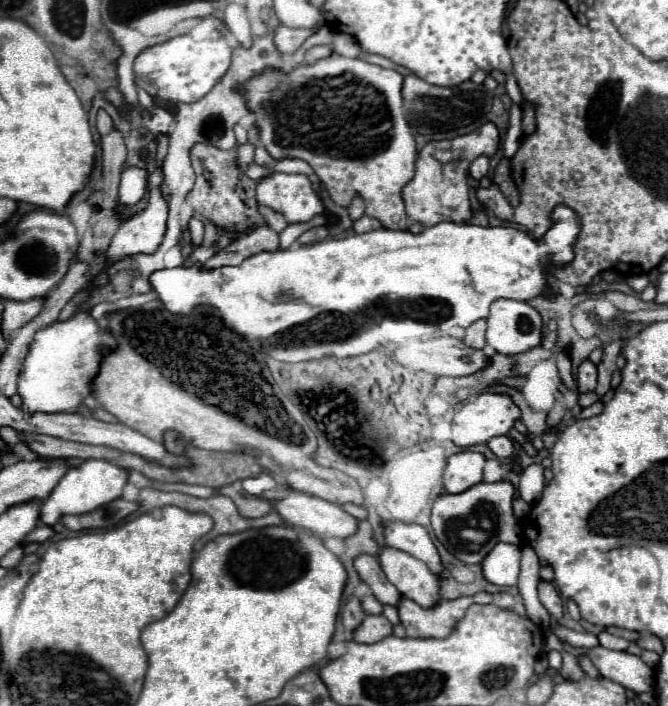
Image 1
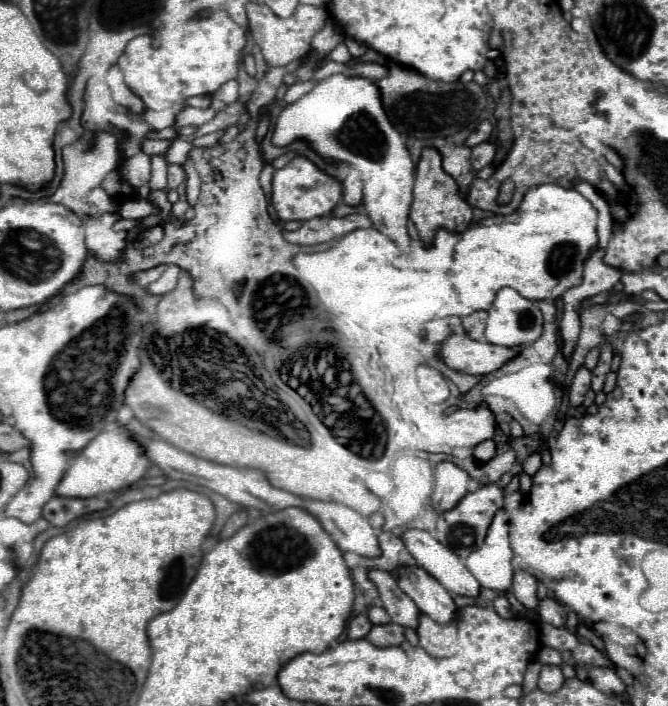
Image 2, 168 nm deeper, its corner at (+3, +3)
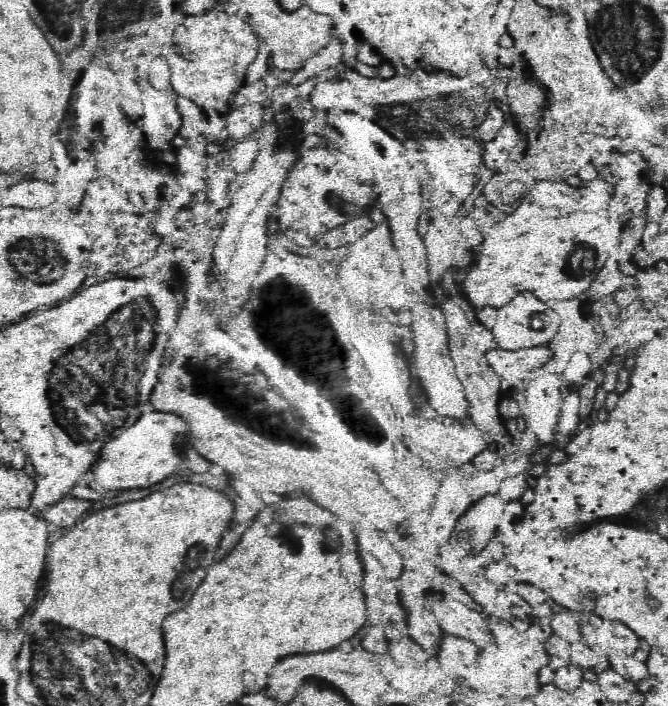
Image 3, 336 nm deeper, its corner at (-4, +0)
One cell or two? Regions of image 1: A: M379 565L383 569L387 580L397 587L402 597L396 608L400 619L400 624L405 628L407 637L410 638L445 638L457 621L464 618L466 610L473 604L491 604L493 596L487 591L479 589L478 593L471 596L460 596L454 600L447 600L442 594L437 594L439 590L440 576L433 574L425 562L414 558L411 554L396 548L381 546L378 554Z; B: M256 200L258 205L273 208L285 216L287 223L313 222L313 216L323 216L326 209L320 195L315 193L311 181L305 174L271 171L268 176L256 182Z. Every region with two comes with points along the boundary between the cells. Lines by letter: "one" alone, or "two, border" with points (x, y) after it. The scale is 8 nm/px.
A: two, border (402, 596), (409, 597), (424, 607), (429, 607), (441, 596)
B: one

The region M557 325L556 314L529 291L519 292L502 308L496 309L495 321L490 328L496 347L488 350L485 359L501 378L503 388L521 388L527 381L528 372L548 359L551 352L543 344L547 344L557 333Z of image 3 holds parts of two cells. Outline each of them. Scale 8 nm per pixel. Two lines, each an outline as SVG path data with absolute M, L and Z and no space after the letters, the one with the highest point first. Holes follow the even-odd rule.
M521 291L502 308L496 309L495 321L490 328L490 333L496 347L514 351L547 344L557 333L557 325L556 314L553 314L546 303L537 299L529 291Z
M534 346L520 350L503 350L495 347L485 354L487 363L503 383L503 388L521 388L528 372L548 359L551 353L546 346Z

